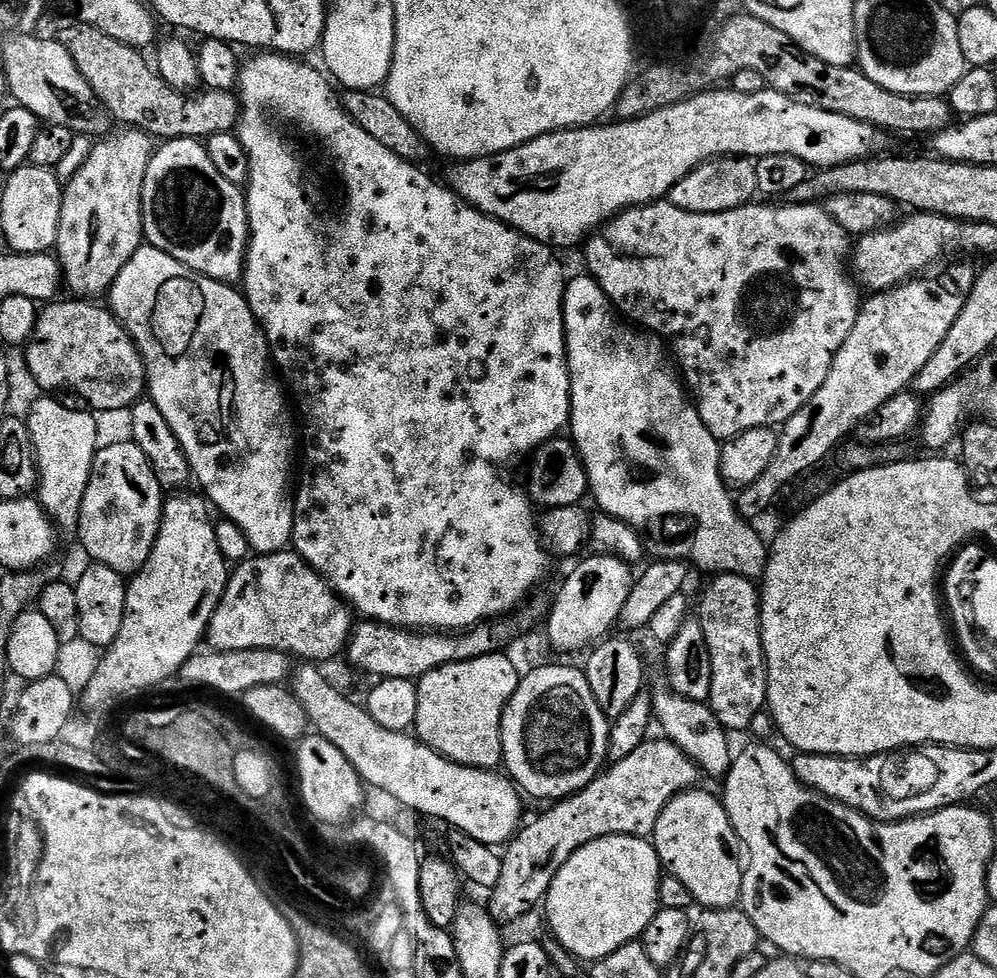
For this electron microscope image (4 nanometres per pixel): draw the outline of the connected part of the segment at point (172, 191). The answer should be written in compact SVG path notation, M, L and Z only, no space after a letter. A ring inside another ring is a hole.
M177 137L177 138L175 138L175 139L171 139L171 140L170 140L170 141L169 141L169 142L166 142L166 143L163 143L163 144L162 144L162 145L161 145L161 146L160 146L160 147L159 147L159 148L158 148L158 149L157 149L157 150L156 150L156 151L155 151L155 152L154 152L154 153L153 153L153 154L152 154L152 155L151 155L151 156L150 156L150 157L149 157L149 159L148 159L148 164L147 164L147 166L145 166L145 167L144 167L144 169L143 169L143 170L142 170L142 171L141 171L141 175L140 175L140 183L139 183L139 186L138 186L138 206L139 206L139 209L140 209L140 213L141 213L141 233L142 233L142 234L143 234L143 237L144 237L144 238L145 238L145 241L146 241L146 242L147 242L147 245L148 245L148 246L149 246L149 247L152 247L152 248L156 248L156 249L160 249L160 250L162 250L162 251L163 251L163 252L164 252L164 253L166 253L166 254L167 254L167 255L168 255L168 257L169 257L169 259L173 259L173 260L175 260L175 261L176 261L176 263L177 263L177 264L179 264L179 265L181 265L181 266L183 266L183 267L184 267L184 268L185 268L185 269L187 269L187 271L188 271L188 272L189 272L189 273L192 273L192 274L195 274L195 275L196 275L196 276L197 276L197 277L200 277L200 276L209 276L209 278L210 278L210 279L212 279L212 280L236 280L236 281L239 281L239 280L240 280L240 279L241 279L241 276L242 276L242 273L243 273L243 271L244 271L244 262L245 262L245 259L246 259L246 253L247 253L247 251L248 251L248 249L249 249L249 247L250 247L250 225L249 225L249 223L248 223L248 213L247 213L247 211L245 211L245 209L244 209L244 208L243 208L243 207L241 207L241 205L240 205L240 208L239 208L239 206L238 206L238 205L236 205L236 204L224 204L224 205L222 205L222 206L221 206L221 208L220 208L220 213L218 213L218 214L217 214L217 215L216 215L216 214L212 214L212 215L210 215L210 216L209 216L209 217L208 217L208 218L207 218L207 216L208 216L208 214L207 214L207 212L206 212L206 206L207 206L207 204L208 204L208 200L207 200L207 196L208 196L208 190L207 190L207 188L206 188L206 186L205 186L205 184L204 184L204 182L203 182L203 180L202 180L202 179L201 179L201 178L200 178L200 177L198 177L198 176L192 176L192 174L191 174L191 172L190 172L190 171L188 171L188 170L186 170L186 171L184 171L184 170L185 170L185 169L186 169L186 168L200 168L200 167L202 167L202 166L203 166L203 164L205 164L205 165L207 165L207 164L208 164L208 163L209 163L209 158L208 158L208 150L207 150L207 147L205 147L205 145L204 145L204 144L203 144L203 143L200 143L200 142L197 142L197 141L196 141L196 140L195 140L195 139L190 139L190 138L182 138L182 137ZM182 171L184 171L184 172L183 172L183 174L182 174L182 183L181 183L181 182L180 182L180 181L179 181L179 180L178 180L178 179L176 179L176 178L171 178L171 176L172 176L172 175L174 175L174 174L175 174L175 172L182 172Z

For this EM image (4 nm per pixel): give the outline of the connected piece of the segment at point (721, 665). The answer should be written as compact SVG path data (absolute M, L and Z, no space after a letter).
M726 572L713 577L700 600L700 628L704 631L708 672L712 675L708 680L708 704L715 723L735 734L746 731L766 704L766 688L762 683L760 594L757 585L747 576Z

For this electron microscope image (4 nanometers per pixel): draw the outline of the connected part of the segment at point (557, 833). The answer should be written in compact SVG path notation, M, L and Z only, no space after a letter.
M667 738L649 739L642 746L638 746L633 754L615 761L590 781L582 791L553 803L547 807L550 809L534 819L528 826L523 825L516 836L508 842L504 850L506 852L503 851L501 857L500 878L491 891L492 904L490 903L490 906L493 913L500 916L506 913L508 908L518 908L528 903L534 894L538 900L543 899L557 874L559 862L590 841L606 836L651 837L662 810L677 795L674 790L676 784L685 784L688 789L691 789L697 785L695 783L701 774L699 765L696 765L684 751Z

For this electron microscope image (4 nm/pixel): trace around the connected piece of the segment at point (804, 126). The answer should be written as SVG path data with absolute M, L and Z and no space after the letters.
M726 90L704 92L701 96L692 94L669 108L648 112L636 120L615 123L604 124L601 128L581 126L547 132L544 136L491 158L457 163L450 187L465 204L471 204L484 215L509 224L533 240L551 242L553 245L572 244L575 240L583 241L593 230L633 206L644 206L667 197L674 182L713 158L759 158L770 154L790 154L813 169L823 170L865 159L874 136L873 129L854 118L799 104L781 92L771 90L754 93Z

